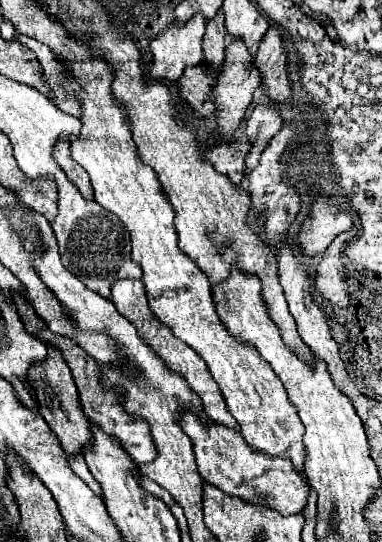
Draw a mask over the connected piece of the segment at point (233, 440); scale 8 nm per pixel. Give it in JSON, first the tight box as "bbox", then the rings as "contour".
{"bbox":[180,412,310,516],"contour":[[[192,412],[182,414],[180,426],[194,444],[198,470],[208,484],[214,484],[222,492],[242,498],[244,502],[254,502],[278,510],[284,516],[298,514],[306,508],[310,484],[306,482],[304,472],[296,470],[288,458],[270,456],[262,454],[260,450],[254,450],[252,446],[246,444],[240,432],[226,428],[222,424],[208,422],[208,428],[204,430],[202,422]]]}

